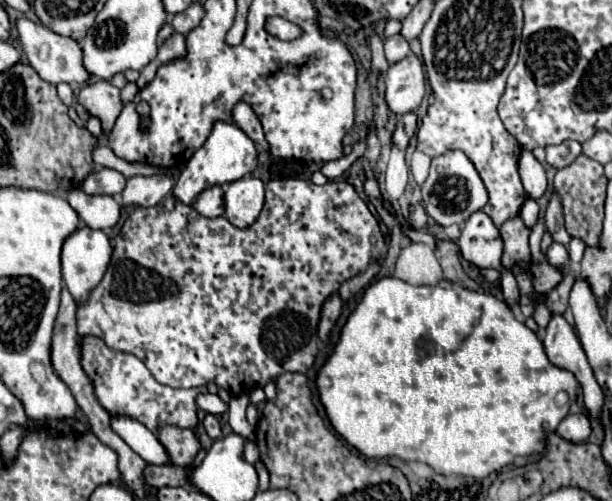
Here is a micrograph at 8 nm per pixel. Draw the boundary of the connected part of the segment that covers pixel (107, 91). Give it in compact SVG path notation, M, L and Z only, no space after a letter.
M98 81L90 87L84 87L78 101L92 117L98 117L102 121L102 131L108 137L108 131L112 131L112 123L116 123L124 107L120 99L120 89L114 87L110 81Z

